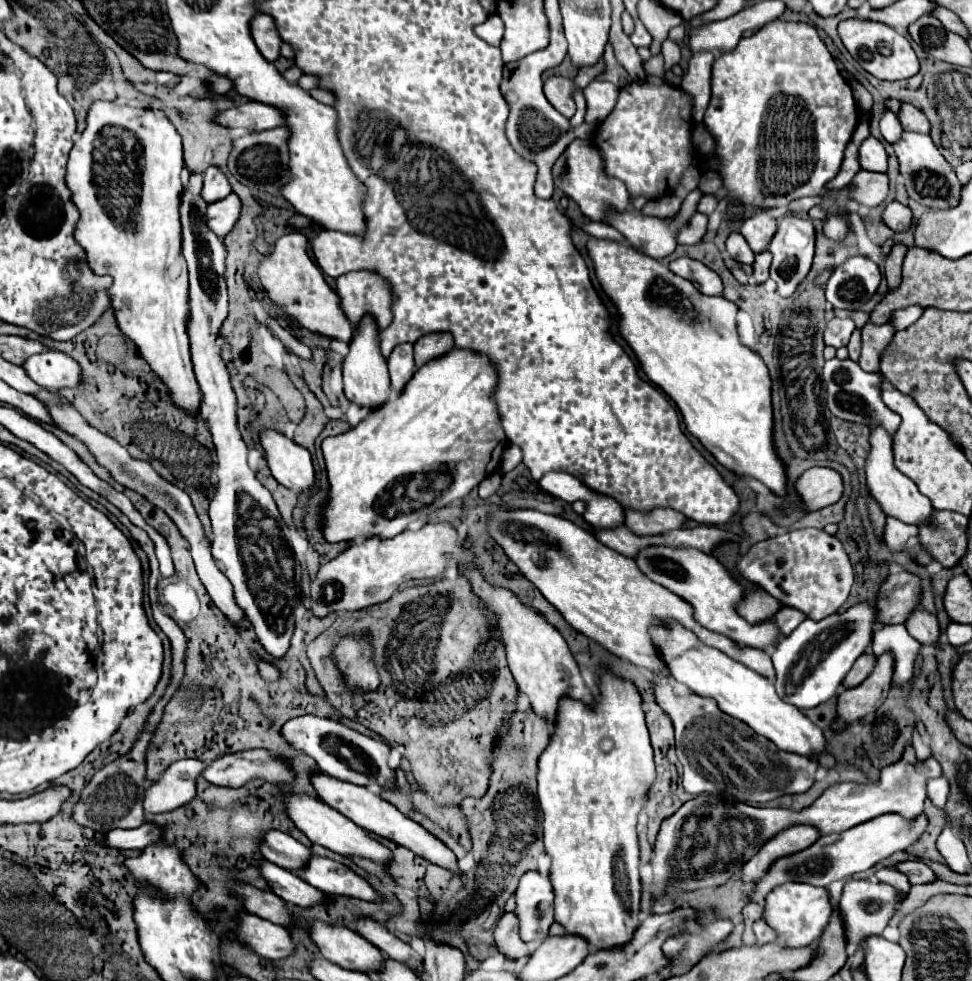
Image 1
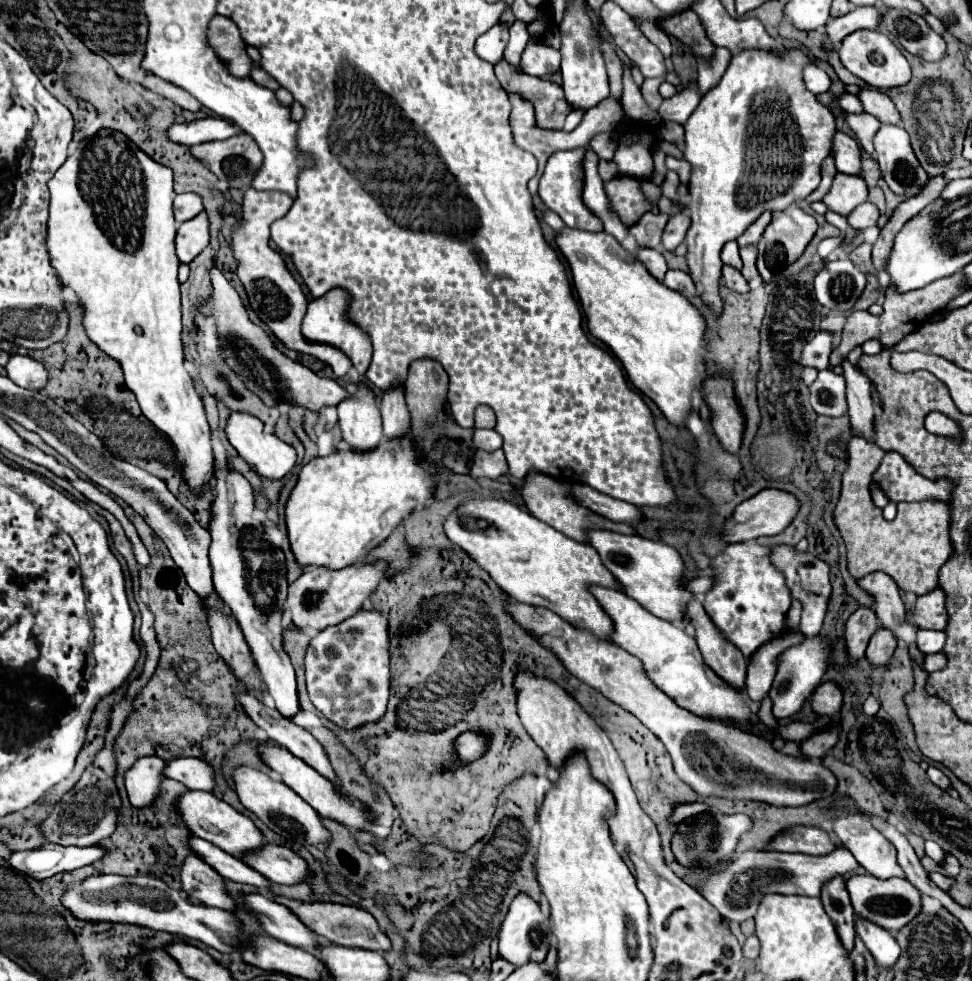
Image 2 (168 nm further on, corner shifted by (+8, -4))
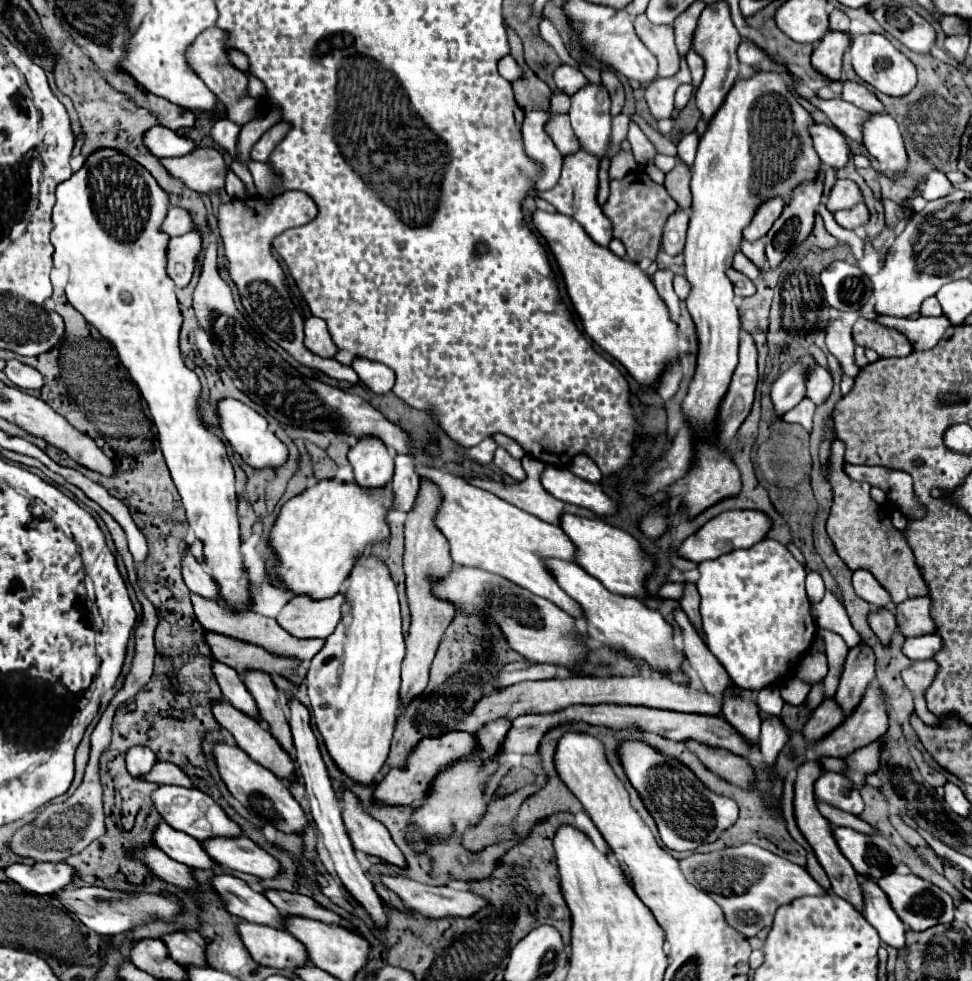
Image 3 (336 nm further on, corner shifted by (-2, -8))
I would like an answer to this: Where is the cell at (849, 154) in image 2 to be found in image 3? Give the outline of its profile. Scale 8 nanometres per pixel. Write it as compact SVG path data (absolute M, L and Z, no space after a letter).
M825 124L811 126L811 136L815 140L815 150L825 166L831 168L845 168L851 156L851 148L847 138L837 130Z

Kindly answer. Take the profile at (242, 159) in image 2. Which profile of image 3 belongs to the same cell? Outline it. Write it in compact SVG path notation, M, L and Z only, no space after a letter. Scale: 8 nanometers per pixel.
M197 148L195 152L179 158L163 158L163 166L189 188L211 194L225 188L229 166L217 148Z

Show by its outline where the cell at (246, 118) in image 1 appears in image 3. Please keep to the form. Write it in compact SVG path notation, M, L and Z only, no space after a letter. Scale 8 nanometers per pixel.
M153 126L145 132L145 144L147 150L155 156L183 156L187 152L193 152L197 148L197 142L189 136L177 134L165 126Z

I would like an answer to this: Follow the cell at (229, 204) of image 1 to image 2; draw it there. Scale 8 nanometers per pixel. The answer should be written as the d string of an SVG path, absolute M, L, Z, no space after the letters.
M201 212L189 222L183 222L177 228L175 252L181 264L189 264L207 244L209 244L209 222L205 212Z

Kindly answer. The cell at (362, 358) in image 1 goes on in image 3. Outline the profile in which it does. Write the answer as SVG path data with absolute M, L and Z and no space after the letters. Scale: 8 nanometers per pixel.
M363 436L349 450L349 462L359 486L387 486L393 476L393 454L377 436Z

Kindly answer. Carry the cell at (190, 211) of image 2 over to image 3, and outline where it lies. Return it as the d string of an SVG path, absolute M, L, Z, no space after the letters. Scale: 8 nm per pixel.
M177 206L169 208L167 220L163 222L163 232L167 232L169 236L181 236L181 234L191 232L193 228L195 228L195 222L193 222L191 212Z

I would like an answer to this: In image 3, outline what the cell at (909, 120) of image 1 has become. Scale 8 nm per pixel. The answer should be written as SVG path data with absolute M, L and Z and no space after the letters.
M845 82L841 98L855 104L857 108L861 108L865 112L871 112L871 114L885 112L885 106L879 102L879 98L869 88L865 88L863 84L857 84L857 82Z

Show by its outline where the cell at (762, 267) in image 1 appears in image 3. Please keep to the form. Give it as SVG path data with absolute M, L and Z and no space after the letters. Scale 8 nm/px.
M743 240L741 242L741 252L755 264L755 266L759 266L761 270L765 268L765 264L767 264L767 258L765 258L765 248L763 248L763 242L747 242L747 240Z

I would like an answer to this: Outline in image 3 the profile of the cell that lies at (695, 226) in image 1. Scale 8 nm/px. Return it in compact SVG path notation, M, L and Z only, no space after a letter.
M683 209L677 210L667 219L663 228L663 242L661 242L663 252L667 252L669 256L683 252L689 220L690 212Z

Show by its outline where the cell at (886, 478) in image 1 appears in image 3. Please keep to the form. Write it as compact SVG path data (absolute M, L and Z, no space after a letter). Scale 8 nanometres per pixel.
M831 320L825 328L827 332L827 348L829 352L839 360L843 374L855 378L859 374L859 366L855 364L855 356L853 356L853 338L851 338L851 328L845 326L841 320Z

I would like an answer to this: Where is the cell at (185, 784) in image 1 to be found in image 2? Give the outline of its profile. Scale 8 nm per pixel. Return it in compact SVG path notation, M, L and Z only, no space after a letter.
M145 756L145 758L139 758L125 772L125 788L135 808L153 804L163 776L163 766L165 766L165 760L157 756Z

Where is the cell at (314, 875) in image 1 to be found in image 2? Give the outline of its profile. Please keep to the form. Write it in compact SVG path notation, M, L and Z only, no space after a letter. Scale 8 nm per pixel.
M265 844L263 848L245 852L245 856L239 858L253 866L255 872L263 874L269 882L291 886L303 882L309 876L309 866L303 862L303 858L297 856L297 852L287 846Z

